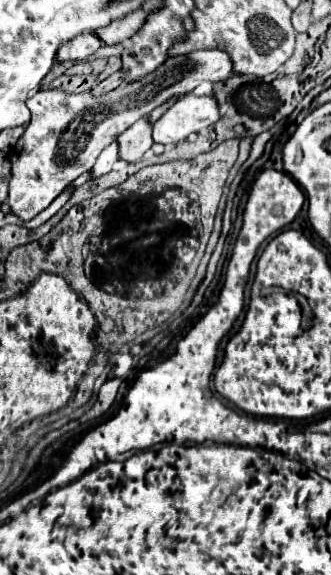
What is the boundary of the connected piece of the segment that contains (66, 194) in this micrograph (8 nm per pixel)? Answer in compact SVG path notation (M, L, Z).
M69 185L62 194L60 194L44 211L34 217L34 219L24 223L19 222L18 224L30 230L36 229L53 217L62 208L66 201L68 201L72 193L73 190Z

